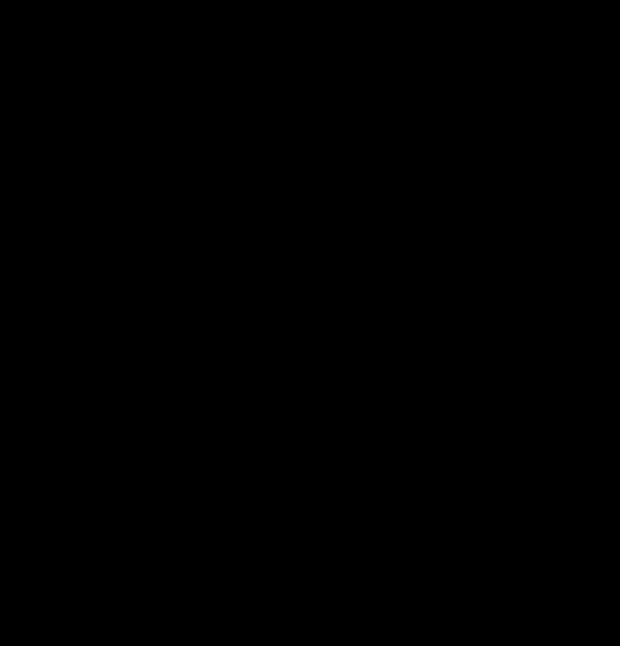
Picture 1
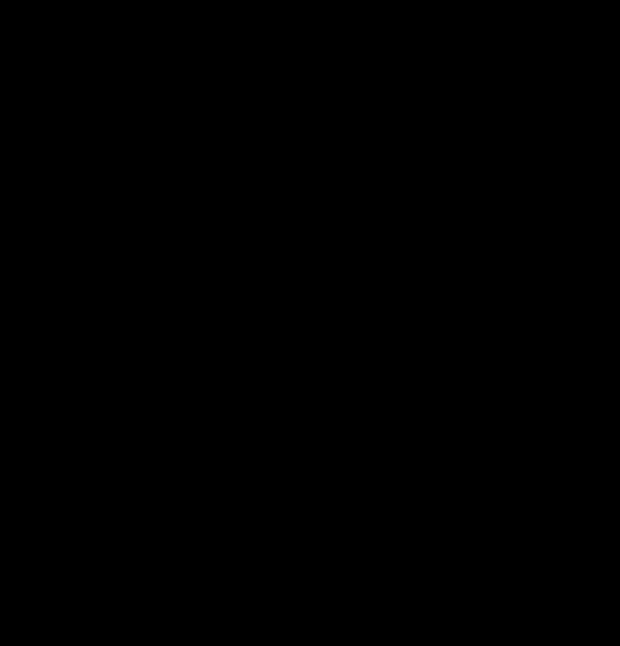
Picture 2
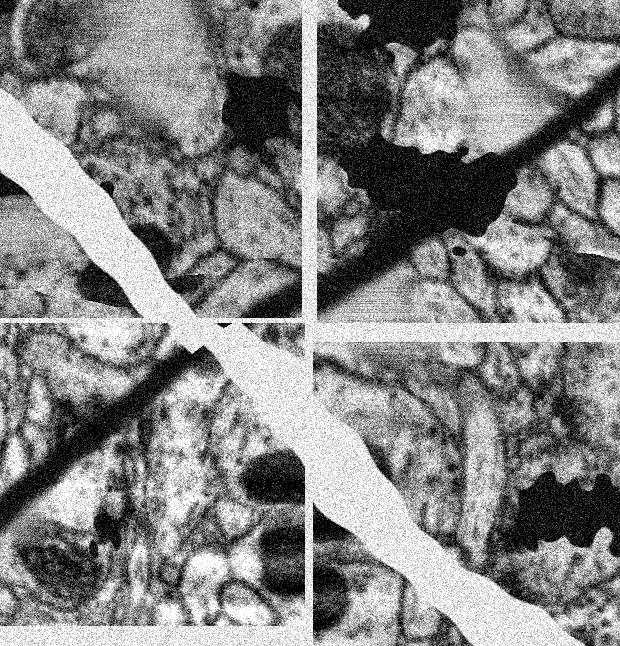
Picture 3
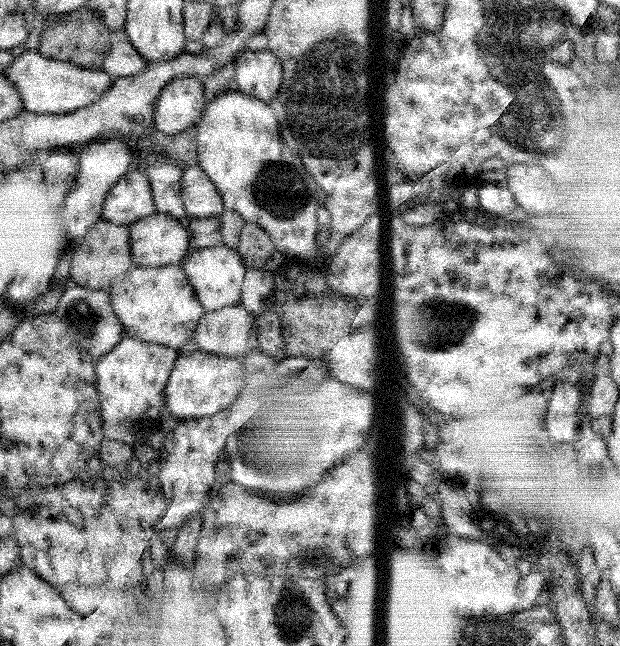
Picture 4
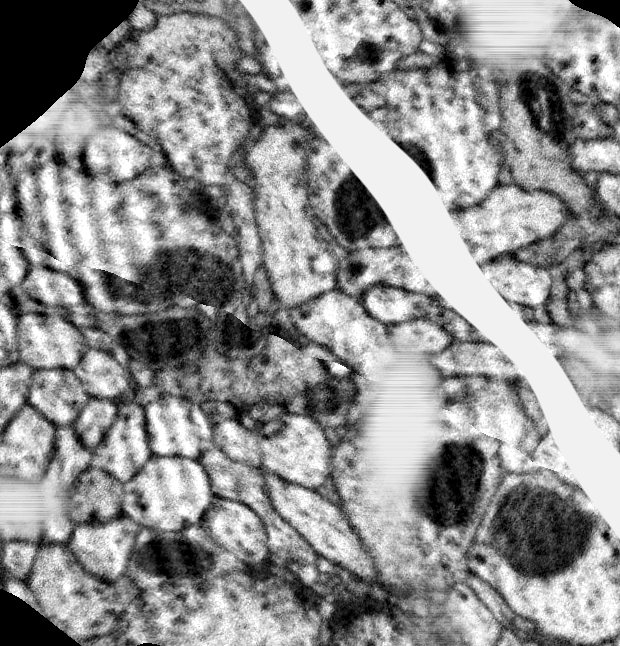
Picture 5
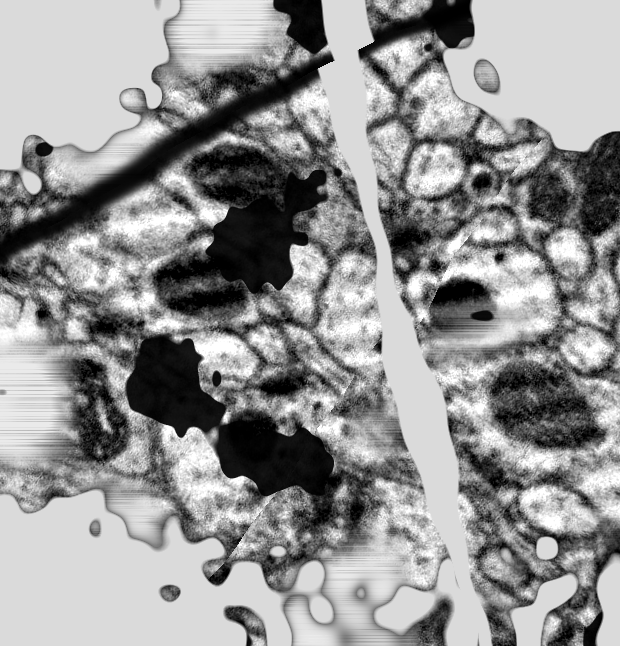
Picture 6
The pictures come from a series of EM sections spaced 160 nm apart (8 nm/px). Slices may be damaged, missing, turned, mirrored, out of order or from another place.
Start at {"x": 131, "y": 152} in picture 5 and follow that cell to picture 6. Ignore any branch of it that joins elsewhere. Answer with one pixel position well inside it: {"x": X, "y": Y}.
{"x": 561, "y": 511}

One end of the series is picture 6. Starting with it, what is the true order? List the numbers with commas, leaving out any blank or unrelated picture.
6, 4, 3, 5

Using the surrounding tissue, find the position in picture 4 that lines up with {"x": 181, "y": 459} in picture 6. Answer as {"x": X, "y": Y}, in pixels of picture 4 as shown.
{"x": 501, "y": 376}

